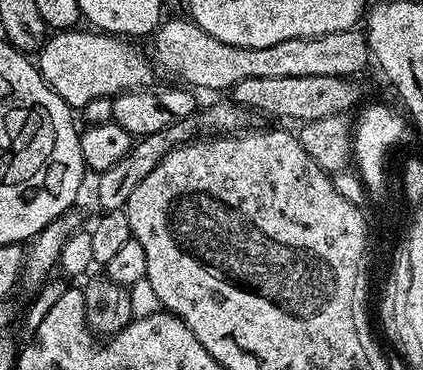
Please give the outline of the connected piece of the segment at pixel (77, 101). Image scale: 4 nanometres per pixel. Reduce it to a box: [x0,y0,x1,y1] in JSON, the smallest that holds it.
[36,29,155,108]

